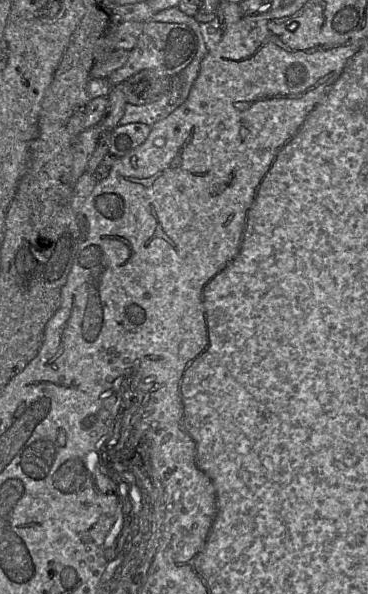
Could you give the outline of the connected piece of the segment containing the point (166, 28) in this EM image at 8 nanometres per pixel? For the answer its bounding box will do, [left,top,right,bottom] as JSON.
[108,22,198,86]

